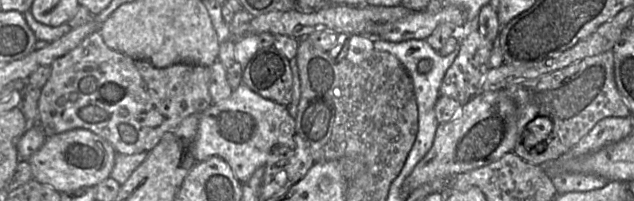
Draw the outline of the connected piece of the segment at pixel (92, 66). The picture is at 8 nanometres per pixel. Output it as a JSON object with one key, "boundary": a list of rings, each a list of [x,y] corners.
{"boundary":[[[94,31],[73,50],[52,62],[50,77],[41,88],[38,101],[39,124],[46,137],[73,129],[87,129],[108,141],[117,153],[132,155],[149,152],[166,132],[174,129],[187,116],[202,113],[213,103],[209,82],[209,67],[177,63],[156,68],[147,61],[110,49],[100,33]]]}

